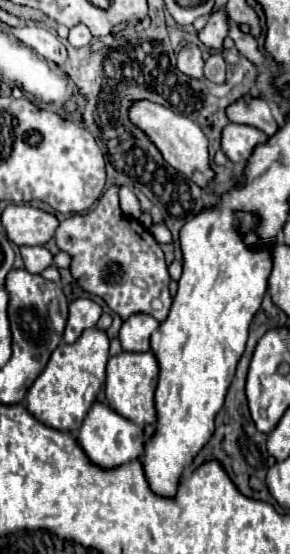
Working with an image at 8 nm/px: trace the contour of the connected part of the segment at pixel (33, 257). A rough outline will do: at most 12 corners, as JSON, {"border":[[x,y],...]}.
{"border":[[20,247],[30,273],[42,273],[52,265],[44,247]]}

